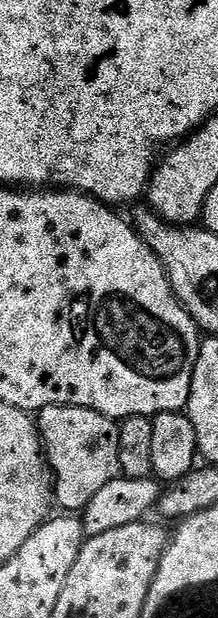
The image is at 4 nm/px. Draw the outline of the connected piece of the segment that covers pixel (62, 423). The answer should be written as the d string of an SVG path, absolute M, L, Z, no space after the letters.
M50 405L38 412L38 430L46 463L54 480L55 502L57 499L65 512L83 512L94 501L94 493L120 475L120 428L117 420L107 419L89 407Z

